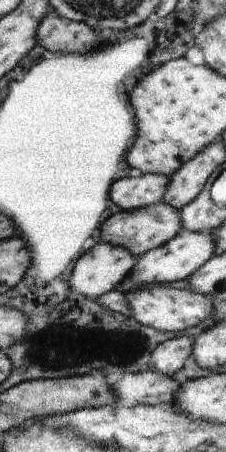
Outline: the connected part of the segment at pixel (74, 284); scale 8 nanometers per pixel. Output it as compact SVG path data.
M101 241L96 243L90 250L86 251L74 264L72 274L68 284L74 292L86 296L86 298L94 299L110 290L115 290L129 276L129 272L136 266L137 257L130 254L128 250L124 250L120 246L112 246L108 242Z

